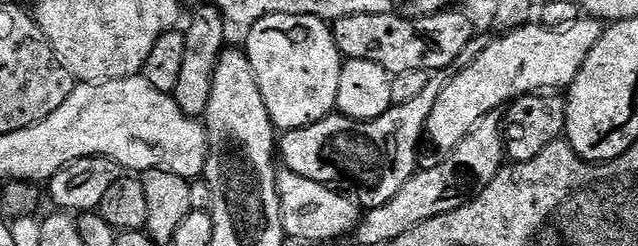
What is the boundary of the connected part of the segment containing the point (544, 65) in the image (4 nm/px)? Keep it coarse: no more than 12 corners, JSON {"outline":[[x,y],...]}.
{"outline":[[602,23],[526,24],[450,77],[424,132],[435,168],[514,98],[561,92]]}

